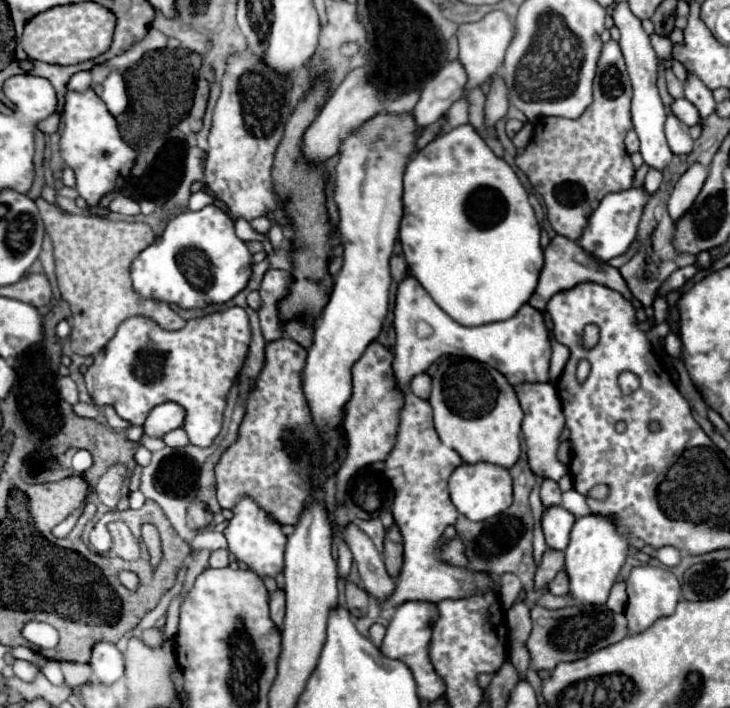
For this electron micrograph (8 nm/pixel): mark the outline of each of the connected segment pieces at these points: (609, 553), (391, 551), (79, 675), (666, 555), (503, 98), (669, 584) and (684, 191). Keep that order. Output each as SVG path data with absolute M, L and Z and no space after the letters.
M599 515L579 517L571 529L571 539L565 549L565 573L569 575L569 597L589 605L603 605L617 579L629 551L629 539L615 529L611 519Z
M395 523L385 531L383 559L385 559L387 573L391 577L397 577L399 571L401 571L401 565L403 565L403 539L401 539L399 527Z
M69 661L63 663L63 671L65 671L65 679L67 679L69 685L81 685L87 679L91 679L91 675L93 675L91 669L89 669L89 665L69 663Z
M661 547L657 551L657 559L665 565L665 567L673 567L681 561L681 551L677 551L675 547Z
M501 77L493 79L485 103L485 129L495 135L495 123L507 115L507 89Z
M639 565L639 567L631 569L631 575L627 579L627 595L629 595L629 599L627 599L627 607L625 607L625 617L629 621L629 631L641 633L655 619L667 617L675 611L675 605L681 597L681 585L671 571L665 571L661 567L651 567L651 565Z
M691 165L673 187L671 199L669 199L669 215L673 221L677 221L697 199L703 183L707 179L707 167L705 165Z

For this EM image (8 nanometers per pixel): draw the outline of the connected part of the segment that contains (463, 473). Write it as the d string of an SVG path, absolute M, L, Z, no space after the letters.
M477 463L455 469L455 473L449 479L449 495L453 505L461 515L465 515L471 521L485 521L489 517L495 517L497 513L503 513L511 501L513 501L513 481L507 469L491 465L491 463Z

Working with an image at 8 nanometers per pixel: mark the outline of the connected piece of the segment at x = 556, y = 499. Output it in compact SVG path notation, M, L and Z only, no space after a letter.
M543 479L541 483L541 501L543 501L543 507L553 507L553 505L561 505L561 489L555 481L549 481L549 479Z

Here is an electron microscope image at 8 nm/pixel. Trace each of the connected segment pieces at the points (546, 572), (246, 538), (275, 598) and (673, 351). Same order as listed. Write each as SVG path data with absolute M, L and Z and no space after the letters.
M547 549L535 573L535 585L539 589L547 589L547 583L563 569L563 553L557 549Z
M243 497L235 509L233 519L229 521L229 527L225 529L225 537L229 541L229 551L243 563L247 563L249 569L253 569L257 575L275 577L279 571L283 571L283 551L287 537L281 531L281 525L273 521L257 503L249 497Z
M277 589L273 595L271 595L271 601L269 601L269 607L271 607L271 619L277 627L283 625L283 617L285 617L285 593L281 589Z
M669 333L665 337L665 351L671 357L681 357L681 339L675 333Z

